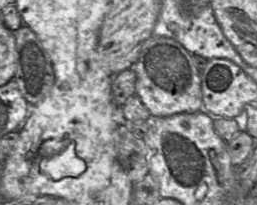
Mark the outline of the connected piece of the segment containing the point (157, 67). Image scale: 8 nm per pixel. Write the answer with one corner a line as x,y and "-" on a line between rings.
151,36
144,43
137,62
130,68
136,74
135,94
151,116
165,117
203,110
201,71
197,68
192,54
178,41

